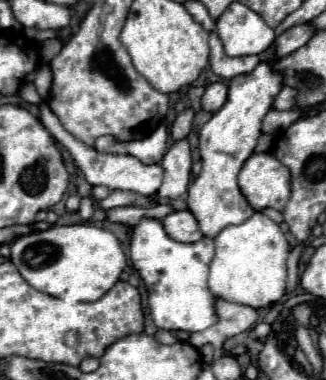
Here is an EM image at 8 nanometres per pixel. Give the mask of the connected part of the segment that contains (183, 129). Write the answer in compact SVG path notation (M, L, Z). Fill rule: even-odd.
M190 107L184 109L184 111L176 117L176 121L174 121L172 127L170 127L170 135L172 135L174 141L184 139L184 137L190 133L190 129L192 129L192 117L194 117L194 111L192 111Z

